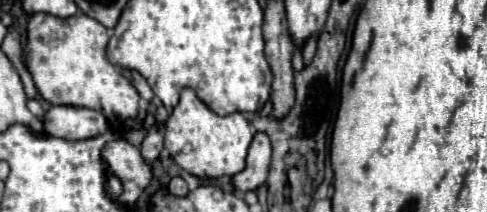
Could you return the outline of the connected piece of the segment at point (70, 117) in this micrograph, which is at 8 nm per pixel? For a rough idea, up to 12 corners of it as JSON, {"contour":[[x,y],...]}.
{"contour":[[52,106],[44,130],[88,140],[108,130],[96,110]]}

